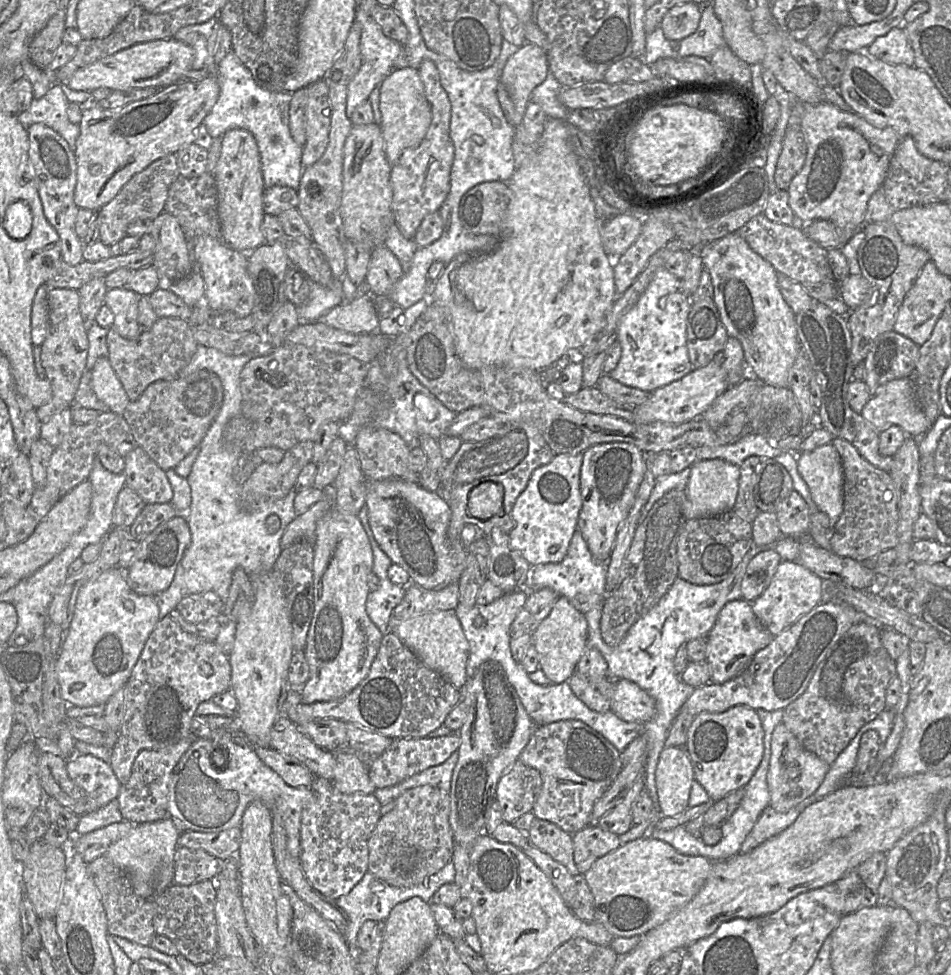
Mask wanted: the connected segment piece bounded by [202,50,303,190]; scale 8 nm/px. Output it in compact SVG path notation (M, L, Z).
M232 50L219 62L217 77L219 96L202 121L209 135L212 138L221 138L231 128L249 131L257 144L264 189L279 185L297 190L303 170L303 147L293 140L289 129L289 104L292 94L259 87L250 71Z

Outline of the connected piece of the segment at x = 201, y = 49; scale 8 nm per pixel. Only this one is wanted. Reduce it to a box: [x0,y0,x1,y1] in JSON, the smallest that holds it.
[173,14,219,70]

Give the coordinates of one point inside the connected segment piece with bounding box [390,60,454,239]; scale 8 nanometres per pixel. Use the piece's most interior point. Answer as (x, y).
(420, 179)

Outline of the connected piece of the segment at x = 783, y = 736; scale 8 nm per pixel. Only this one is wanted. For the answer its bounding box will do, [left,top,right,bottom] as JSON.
[767,722,830,813]

